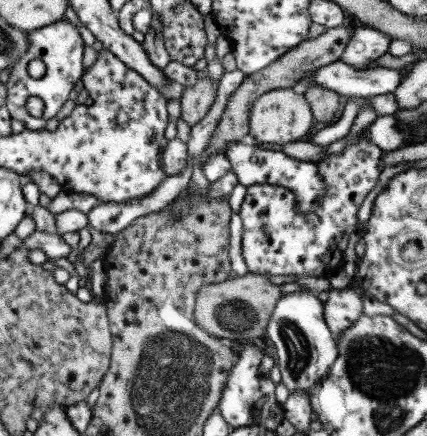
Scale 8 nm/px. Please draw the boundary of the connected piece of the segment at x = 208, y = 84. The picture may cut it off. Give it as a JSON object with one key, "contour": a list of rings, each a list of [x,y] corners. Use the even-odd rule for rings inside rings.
{"contour":[[[208,76],[197,79],[193,87],[189,87],[180,97],[181,118],[190,127],[197,125],[207,115],[211,104],[217,98],[218,84]]]}

